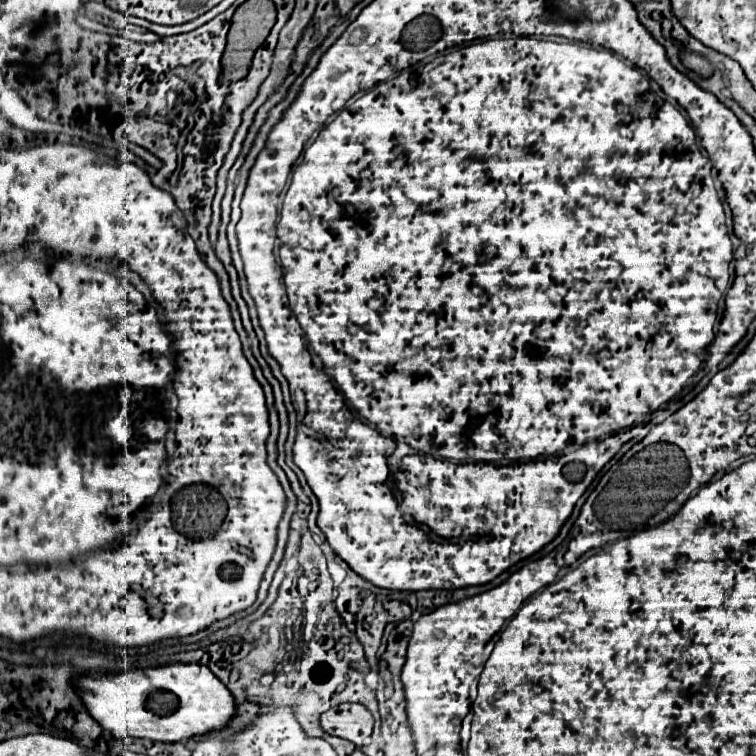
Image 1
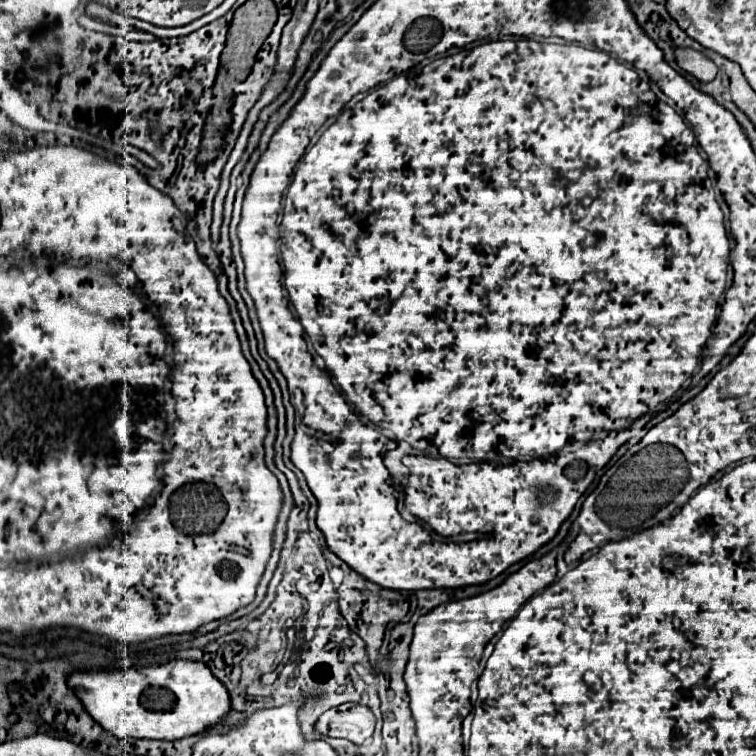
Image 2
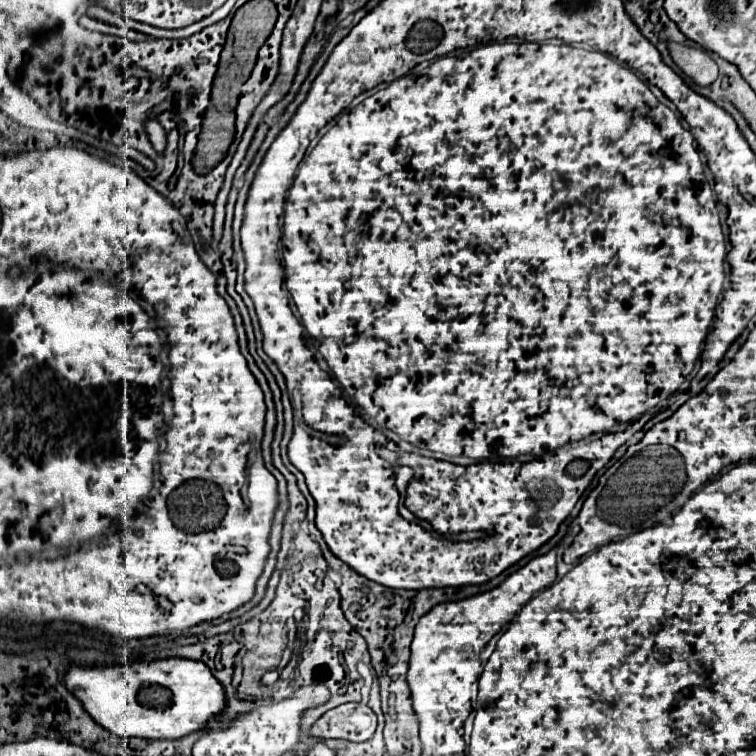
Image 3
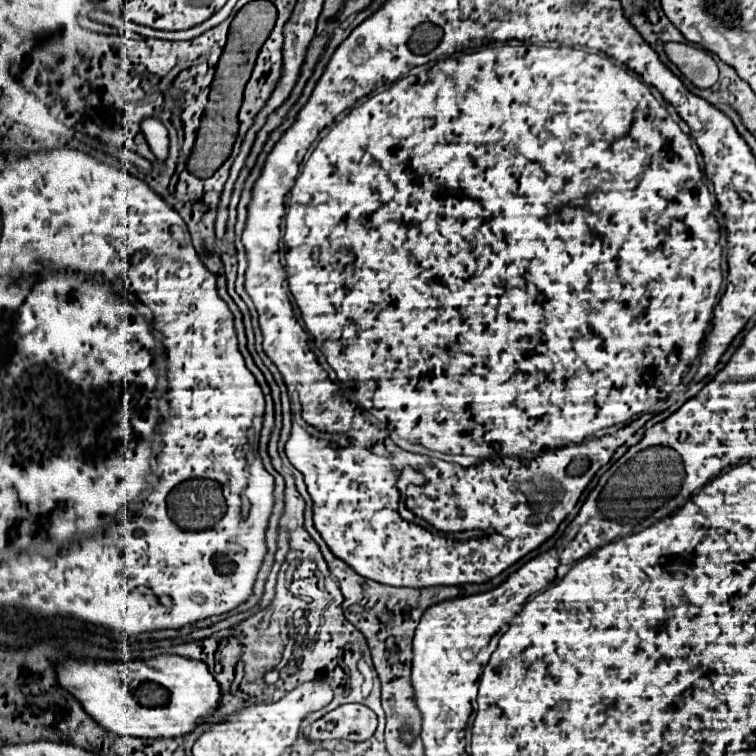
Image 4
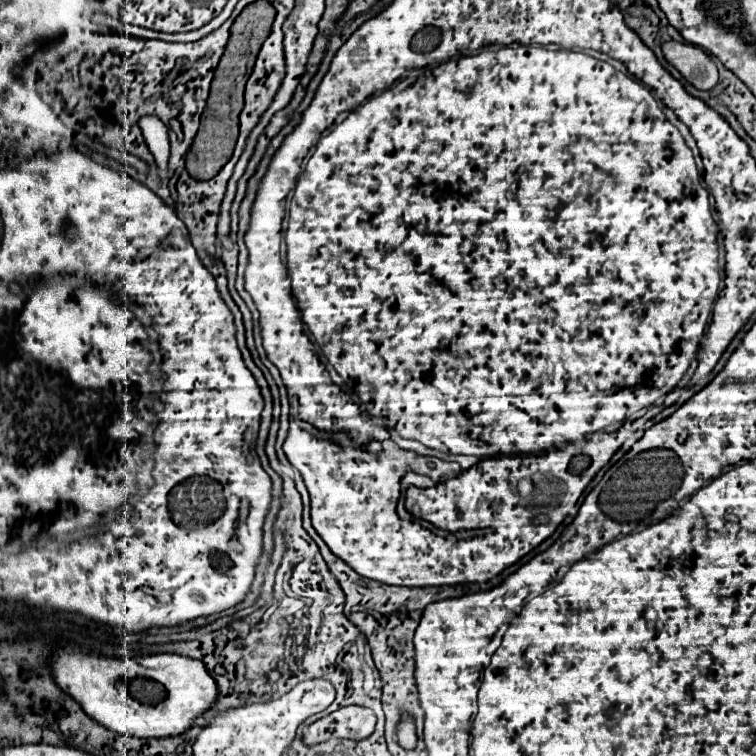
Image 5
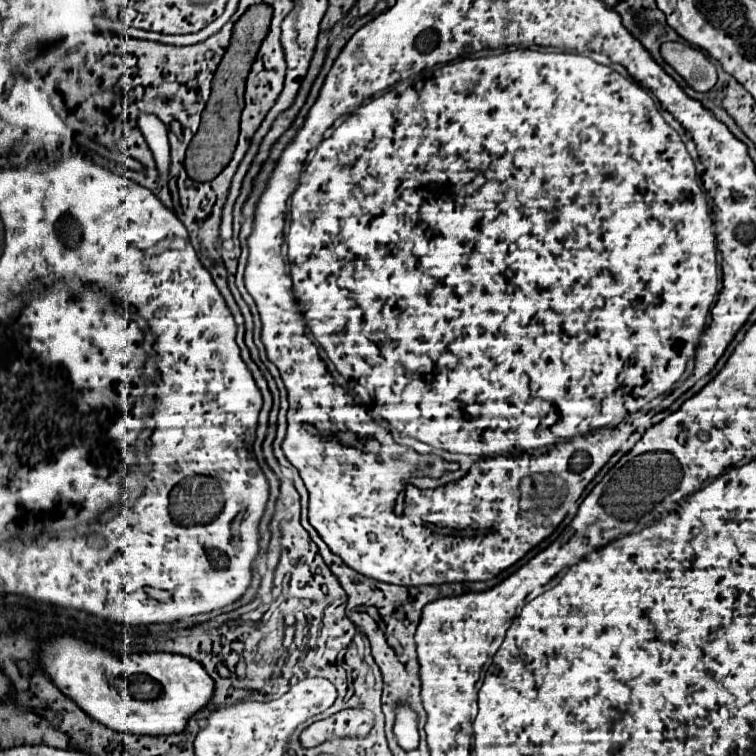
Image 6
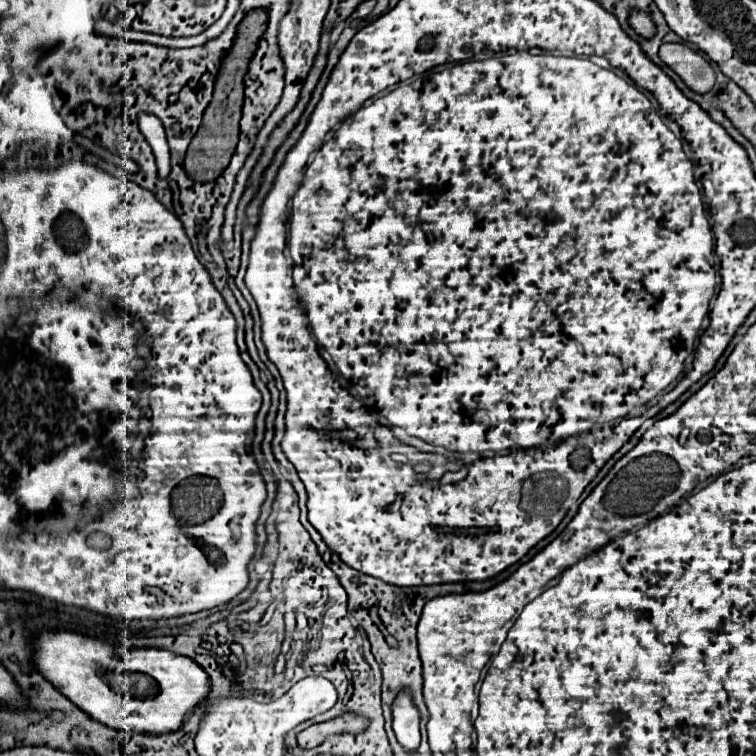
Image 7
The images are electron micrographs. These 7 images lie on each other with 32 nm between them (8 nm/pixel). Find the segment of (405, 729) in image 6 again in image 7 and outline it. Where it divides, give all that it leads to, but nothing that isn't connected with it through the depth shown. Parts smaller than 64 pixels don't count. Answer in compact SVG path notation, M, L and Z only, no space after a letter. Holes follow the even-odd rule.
M398 694L394 706L394 734L406 750L416 750L420 744L420 714L408 694Z

